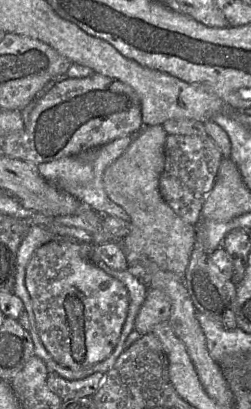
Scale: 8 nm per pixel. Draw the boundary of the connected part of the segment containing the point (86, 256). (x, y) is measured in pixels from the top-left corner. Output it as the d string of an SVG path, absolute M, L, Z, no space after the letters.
M55 239L44 244L27 264L25 285L32 300L40 339L56 362L71 370L81 370L103 361L113 352L128 314L129 294L122 282L93 263L91 243Z

